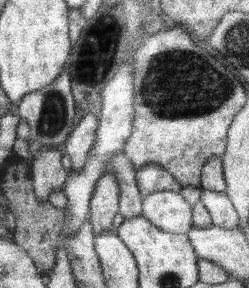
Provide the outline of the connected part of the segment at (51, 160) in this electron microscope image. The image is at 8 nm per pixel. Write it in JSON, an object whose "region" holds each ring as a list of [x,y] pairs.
{"region":[[[50,148],[44,153],[34,157],[33,180],[36,187],[36,195],[41,202],[49,202],[49,197],[54,191],[63,191],[69,180],[65,163],[64,148]]]}

